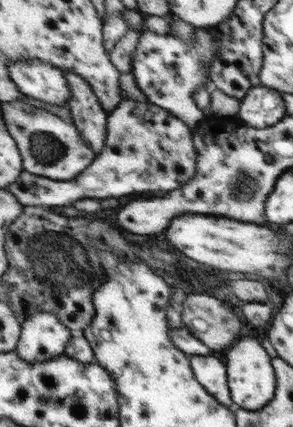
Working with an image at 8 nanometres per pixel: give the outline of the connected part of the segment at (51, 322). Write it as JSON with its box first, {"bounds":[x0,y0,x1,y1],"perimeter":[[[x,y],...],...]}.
{"bounds":[17,311,76,364],"perimeter":[[[38,311],[23,324],[17,354],[30,364],[50,362],[68,354],[70,340],[76,333],[52,311]]]}

